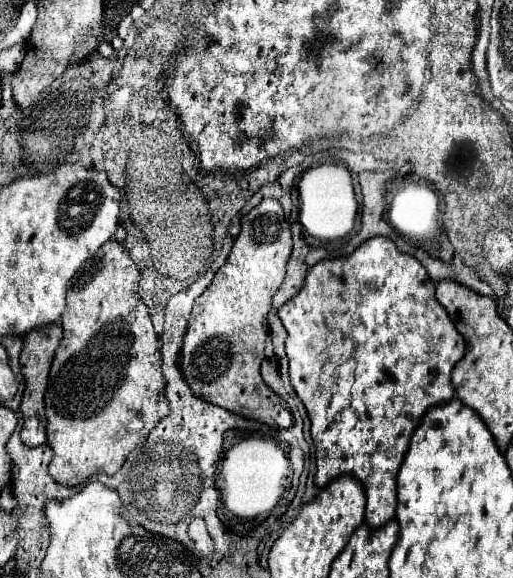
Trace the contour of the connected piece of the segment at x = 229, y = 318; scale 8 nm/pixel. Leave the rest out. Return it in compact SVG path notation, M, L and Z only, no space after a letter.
M264 199L242 217L242 231L226 263L218 269L198 301L194 301L180 351L180 369L196 397L276 429L292 427L294 419L286 401L264 383L260 365L268 337L266 315L272 305L272 295L286 275L290 251L292 235L282 205L274 199Z

